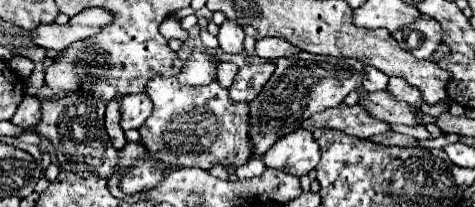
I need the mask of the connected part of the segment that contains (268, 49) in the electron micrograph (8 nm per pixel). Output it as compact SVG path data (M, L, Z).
M281 38L257 40L255 48L257 48L257 56L263 60L277 60L281 56L293 56L299 52L293 44L289 44L287 40L281 40Z

